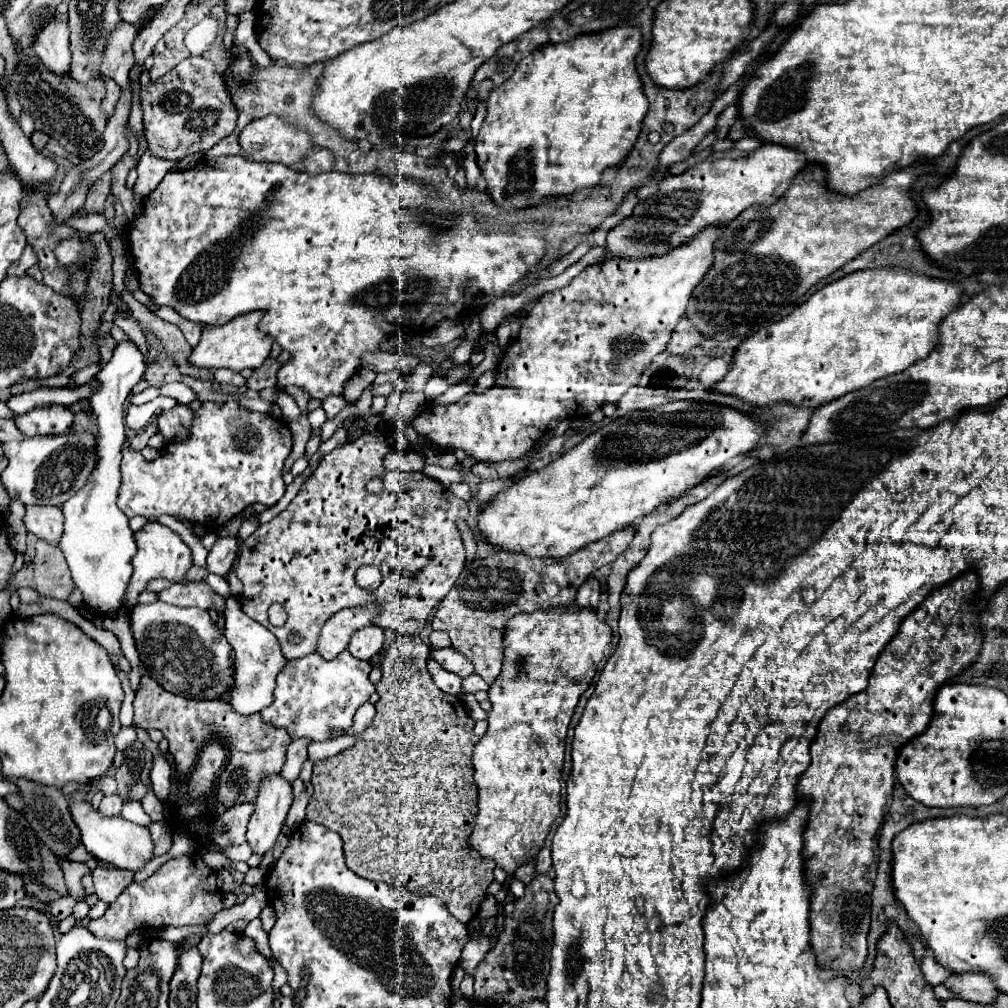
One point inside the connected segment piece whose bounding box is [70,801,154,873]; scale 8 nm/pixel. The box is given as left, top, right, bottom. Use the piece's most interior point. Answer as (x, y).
(114, 840)

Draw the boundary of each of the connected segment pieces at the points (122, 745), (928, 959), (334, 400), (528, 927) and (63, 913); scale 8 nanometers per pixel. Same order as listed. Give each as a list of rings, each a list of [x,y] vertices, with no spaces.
[[[122,727],[120,735],[116,737],[116,747],[118,751],[126,751],[128,747],[132,747],[136,741],[136,729],[134,727]]]
[[[932,955],[922,957],[922,961],[920,961],[920,969],[922,969],[924,979],[926,979],[930,985],[940,985],[940,983],[944,983],[944,979],[950,975],[948,969],[940,967],[940,965],[934,961]]]
[[[328,397],[322,401],[322,409],[326,411],[328,419],[334,419],[344,407],[346,407],[346,401],[342,397]]]
[[[536,875],[526,887],[522,899],[516,899],[514,913],[506,917],[504,929],[496,945],[486,953],[474,971],[476,1001],[500,995],[508,1005],[520,1005],[534,999],[544,999],[546,975],[550,971],[550,951],[552,951],[552,913],[558,903],[554,891],[554,881],[548,875]]]
[[[62,897],[62,899],[58,899],[58,901],[48,903],[50,913],[56,915],[58,919],[66,919],[66,917],[70,917],[72,911],[74,911],[74,905],[76,905],[76,899],[72,899],[72,897]]]

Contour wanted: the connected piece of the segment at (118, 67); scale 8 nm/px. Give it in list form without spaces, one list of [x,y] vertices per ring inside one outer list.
[[[122,23],[120,27],[116,27],[116,31],[112,33],[112,39],[108,39],[106,43],[106,51],[104,51],[106,57],[100,69],[104,71],[104,75],[112,77],[122,89],[126,89],[130,83],[128,73],[134,65],[132,45],[134,45],[136,35],[138,31],[134,25]]]

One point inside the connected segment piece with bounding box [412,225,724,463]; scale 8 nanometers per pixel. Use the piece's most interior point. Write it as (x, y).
(606, 325)

